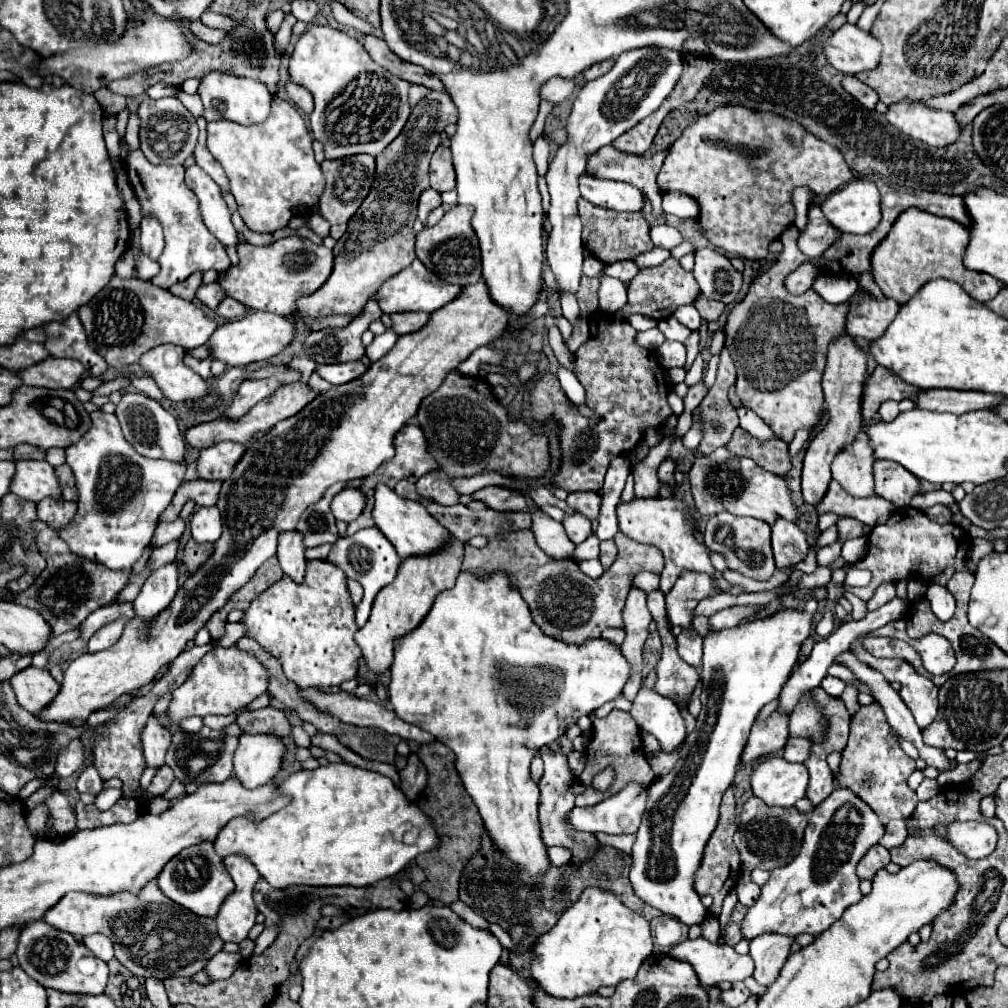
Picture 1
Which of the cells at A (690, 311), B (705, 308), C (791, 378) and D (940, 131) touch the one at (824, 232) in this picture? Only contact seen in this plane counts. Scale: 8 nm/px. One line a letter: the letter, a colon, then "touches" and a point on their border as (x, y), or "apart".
A: apart
B: apart
C: touches (799, 247)
D: apart

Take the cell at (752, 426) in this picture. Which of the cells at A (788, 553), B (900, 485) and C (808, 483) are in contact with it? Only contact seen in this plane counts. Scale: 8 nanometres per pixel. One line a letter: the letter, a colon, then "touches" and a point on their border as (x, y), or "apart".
A: apart
B: apart
C: apart

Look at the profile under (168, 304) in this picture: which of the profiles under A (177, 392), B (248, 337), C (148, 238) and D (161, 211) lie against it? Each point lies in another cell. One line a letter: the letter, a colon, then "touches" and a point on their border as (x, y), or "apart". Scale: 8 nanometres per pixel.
A: touches (160, 344)
B: touches (211, 335)
C: apart
D: touches (158, 286)

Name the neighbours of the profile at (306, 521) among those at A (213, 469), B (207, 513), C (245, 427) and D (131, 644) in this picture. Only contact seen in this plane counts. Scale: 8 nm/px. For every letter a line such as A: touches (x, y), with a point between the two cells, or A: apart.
A: apart
B: apart
C: apart
D: touches (316, 502)

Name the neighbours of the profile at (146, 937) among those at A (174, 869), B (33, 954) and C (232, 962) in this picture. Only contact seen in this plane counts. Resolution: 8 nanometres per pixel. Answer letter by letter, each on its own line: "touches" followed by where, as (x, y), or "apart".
A: touches (181, 904)
B: touches (58, 928)
C: touches (211, 958)

